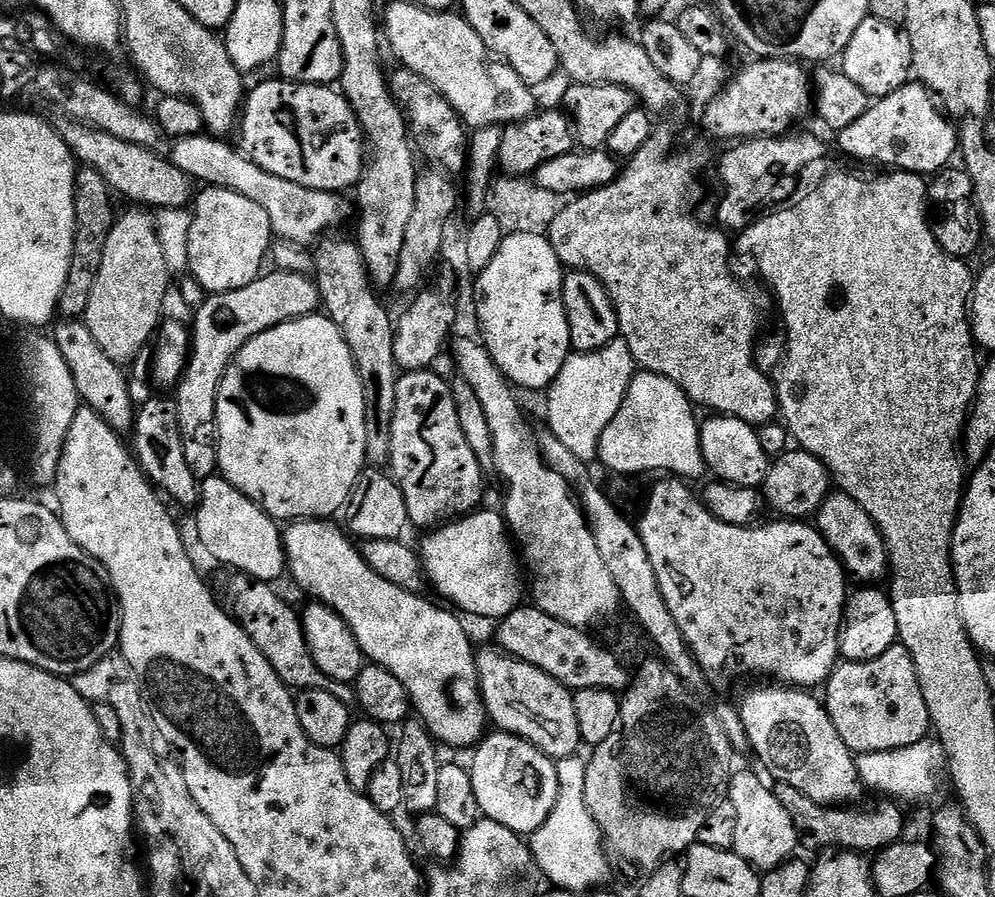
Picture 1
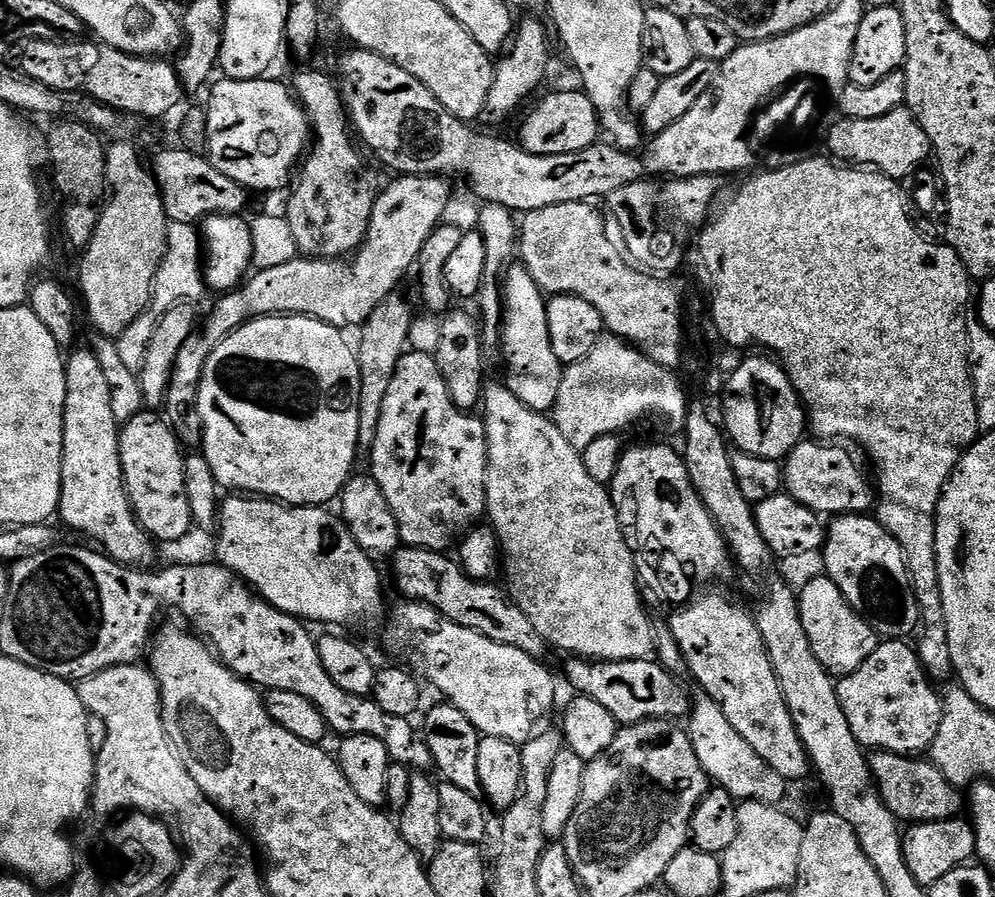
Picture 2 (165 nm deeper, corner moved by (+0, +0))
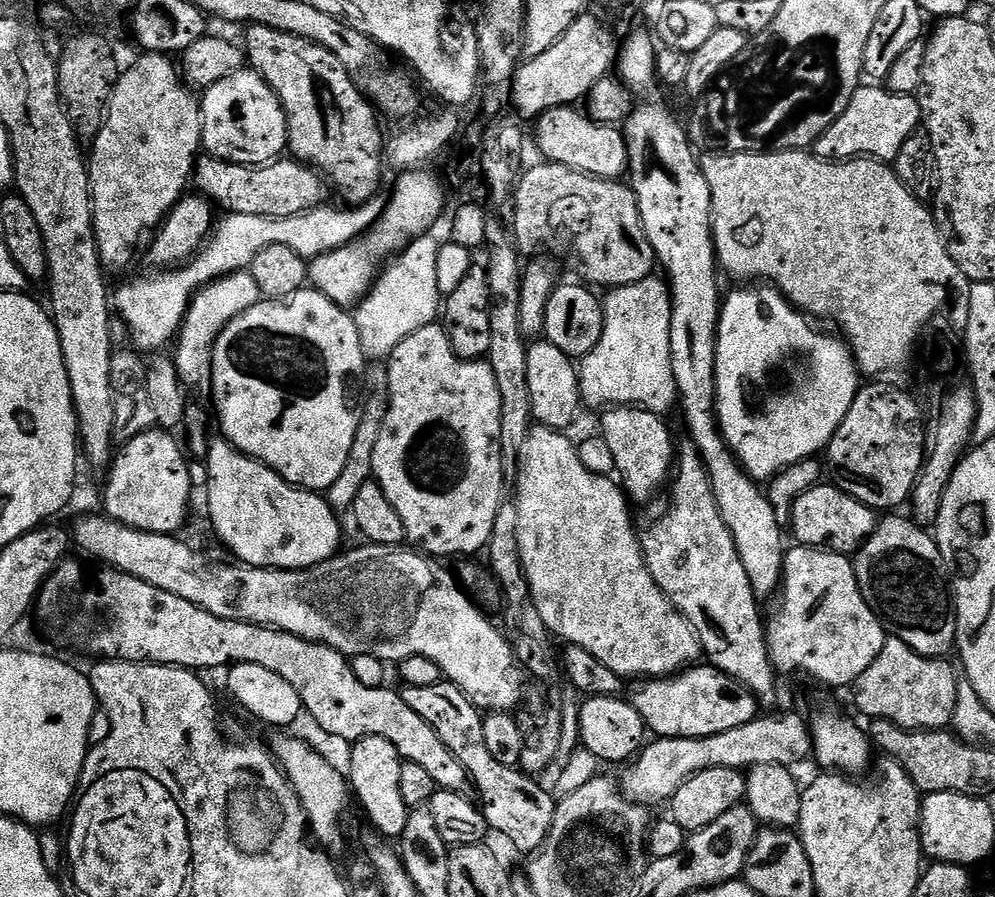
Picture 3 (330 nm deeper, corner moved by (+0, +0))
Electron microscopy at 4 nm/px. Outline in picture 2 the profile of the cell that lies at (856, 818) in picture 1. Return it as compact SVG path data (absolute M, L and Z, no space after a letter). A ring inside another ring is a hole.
M873 751L870 756L872 778L880 789L880 797L890 805L896 819L901 822L924 823L957 817L964 808L963 793L945 778L944 772L936 765L920 760L923 759L912 754Z

